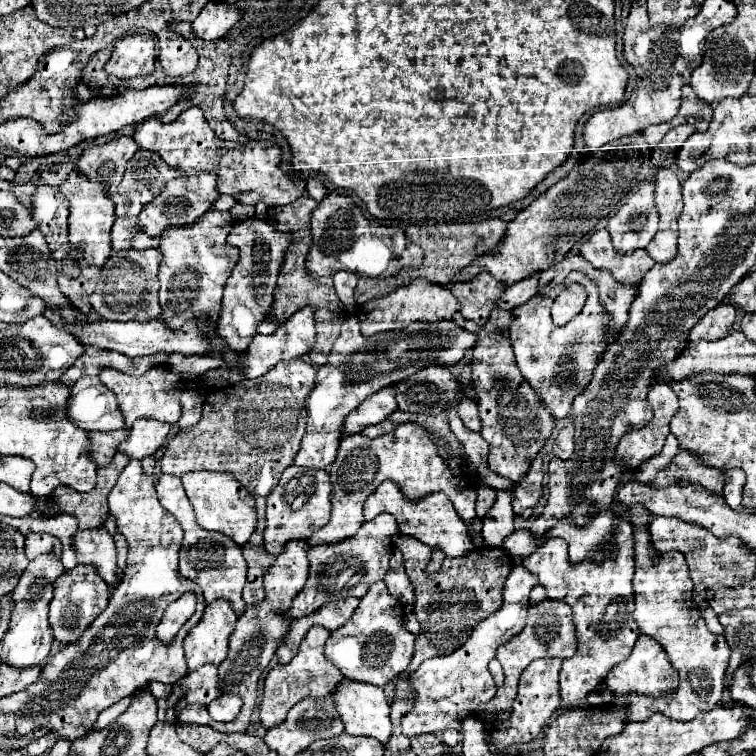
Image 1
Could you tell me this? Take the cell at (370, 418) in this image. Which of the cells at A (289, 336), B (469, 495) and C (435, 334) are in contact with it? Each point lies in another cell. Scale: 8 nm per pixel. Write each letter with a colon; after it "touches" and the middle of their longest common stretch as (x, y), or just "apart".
A: apart
B: touches (352, 433)
C: touches (361, 403)

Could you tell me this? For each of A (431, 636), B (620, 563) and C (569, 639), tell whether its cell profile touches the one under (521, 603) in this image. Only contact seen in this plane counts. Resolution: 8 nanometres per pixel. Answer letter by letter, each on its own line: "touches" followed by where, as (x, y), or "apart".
A: touches (474, 627)
B: touches (529, 571)
C: touches (516, 633)

